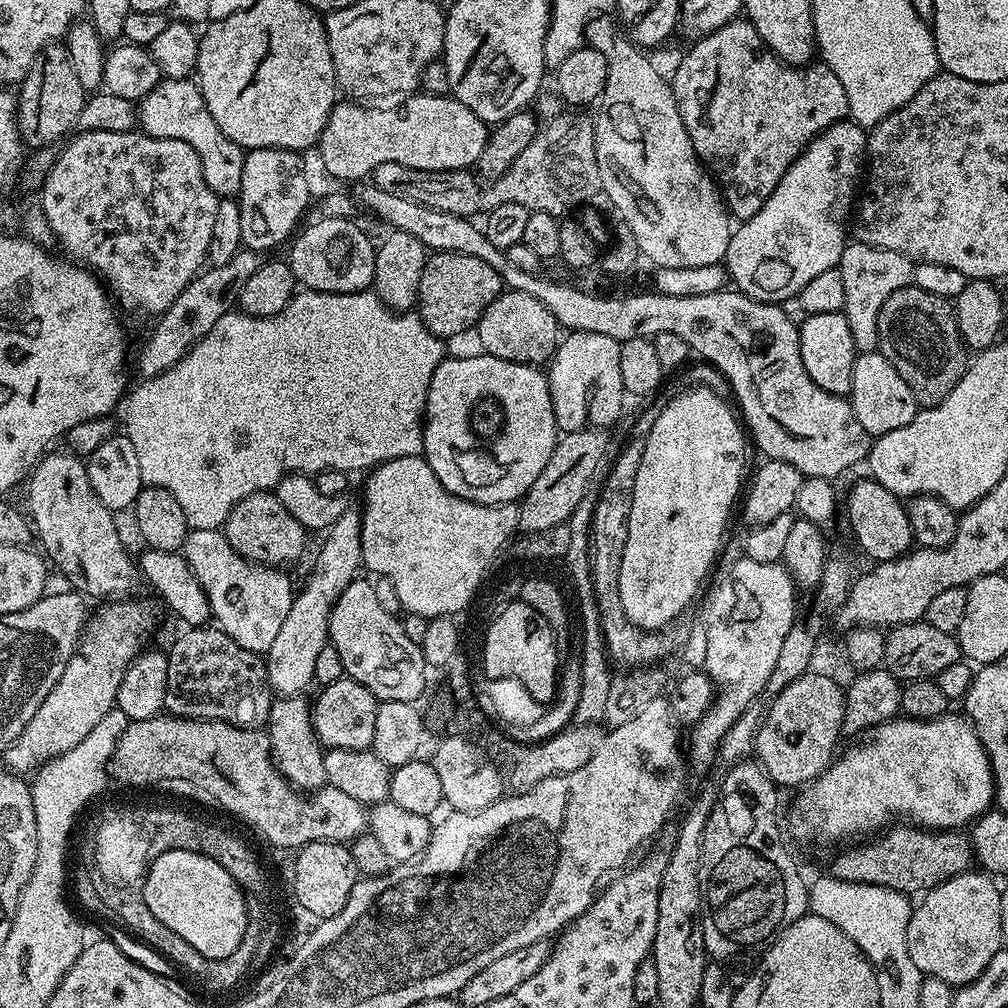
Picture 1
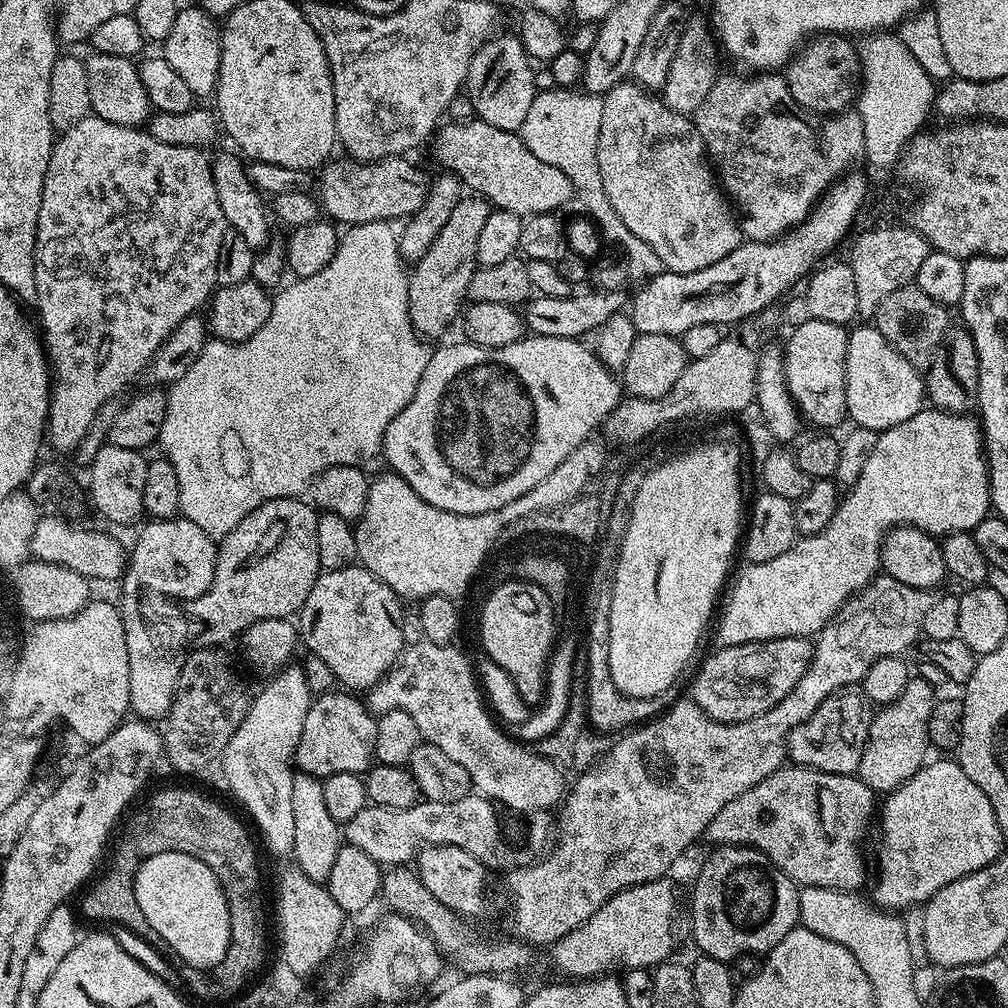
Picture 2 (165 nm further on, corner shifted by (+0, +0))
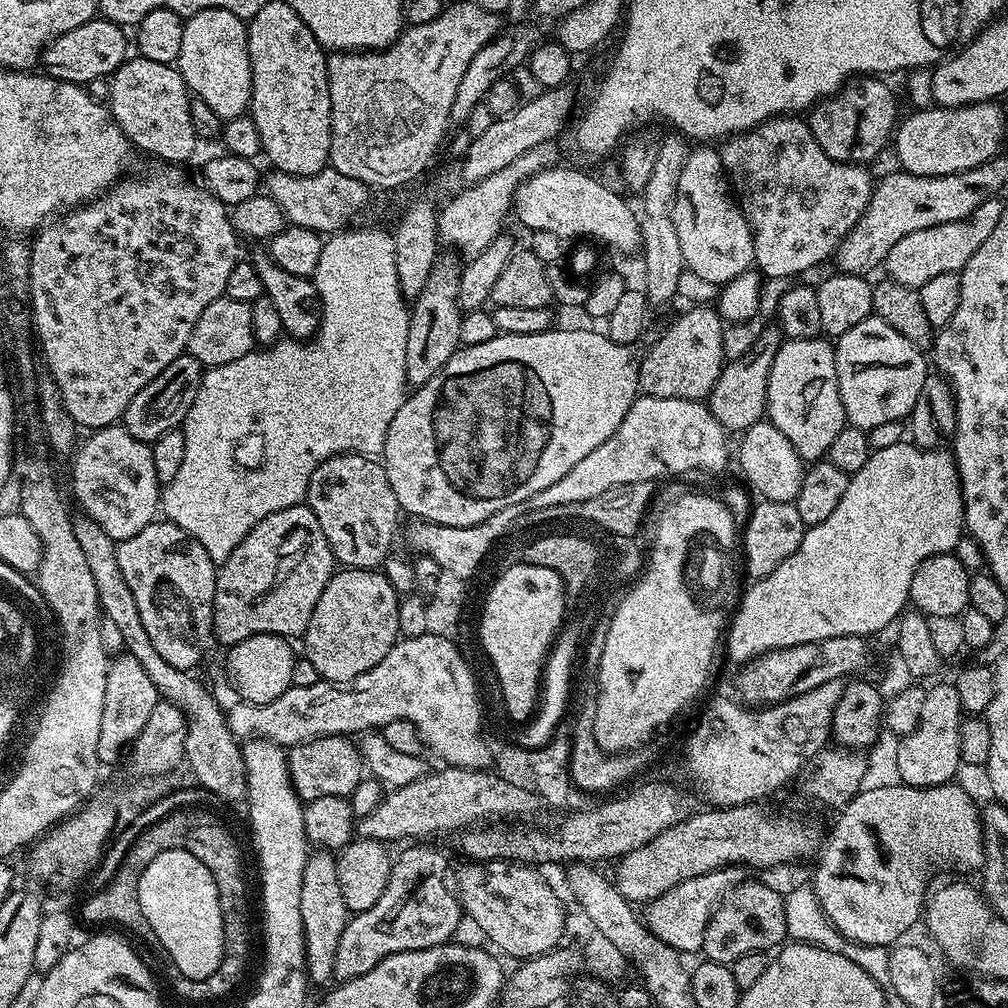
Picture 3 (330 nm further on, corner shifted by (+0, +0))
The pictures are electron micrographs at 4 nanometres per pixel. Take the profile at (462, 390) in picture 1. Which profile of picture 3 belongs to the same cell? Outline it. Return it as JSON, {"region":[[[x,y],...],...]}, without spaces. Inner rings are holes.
{"region":[[[553,327],[542,334],[518,334],[506,336],[497,334],[490,342],[482,342],[478,346],[464,346],[430,378],[422,387],[415,389],[405,399],[404,405],[394,414],[394,422],[390,422],[390,430],[386,434],[386,446],[382,453],[382,463],[386,470],[386,478],[390,478],[390,486],[394,490],[394,498],[398,498],[401,509],[408,512],[420,522],[441,524],[442,526],[474,526],[490,514],[498,514],[498,510],[506,510],[506,506],[514,506],[534,494],[538,490],[546,490],[553,482],[558,482],[562,474],[567,474],[576,463],[582,462],[590,450],[598,450],[618,426],[622,426],[622,418],[626,418],[626,410],[636,401],[640,392],[640,361],[642,352],[636,344],[615,344],[603,331],[591,332],[588,328]]]}

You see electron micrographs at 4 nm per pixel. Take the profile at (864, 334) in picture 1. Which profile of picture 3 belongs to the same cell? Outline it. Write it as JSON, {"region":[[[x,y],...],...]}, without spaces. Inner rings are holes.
{"region":[[[993,198],[982,202],[974,214],[970,214],[965,220],[958,222],[946,222],[938,226],[926,226],[926,230],[914,230],[914,234],[906,234],[899,242],[890,246],[888,257],[882,265],[886,270],[887,279],[898,282],[907,288],[919,289],[930,278],[938,274],[959,273],[974,258],[974,250],[994,234],[994,226],[998,226],[998,218],[1002,214],[1005,205],[999,199]]]}

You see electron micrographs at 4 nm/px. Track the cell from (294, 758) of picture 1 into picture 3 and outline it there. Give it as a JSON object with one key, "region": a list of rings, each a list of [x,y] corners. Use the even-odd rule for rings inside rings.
{"region":[[[316,850],[302,870],[302,930],[304,931],[304,949],[308,963],[308,979],[313,985],[324,984],[334,976],[334,954],[338,954],[338,938],[348,925],[350,913],[346,898],[342,898],[342,886],[338,886],[336,856],[328,850]]]}

